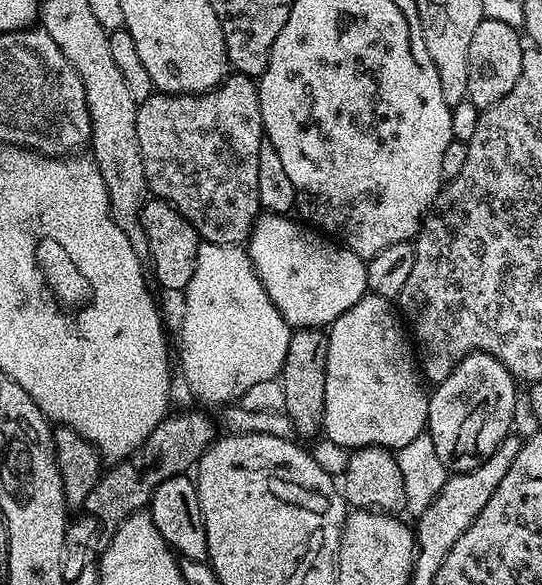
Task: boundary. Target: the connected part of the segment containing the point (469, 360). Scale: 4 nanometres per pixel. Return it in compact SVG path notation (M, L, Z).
M479 353L466 355L454 372L431 391L426 433L434 440L438 458L449 471L461 474L478 468L509 437L518 397L516 386L517 379L500 359Z

